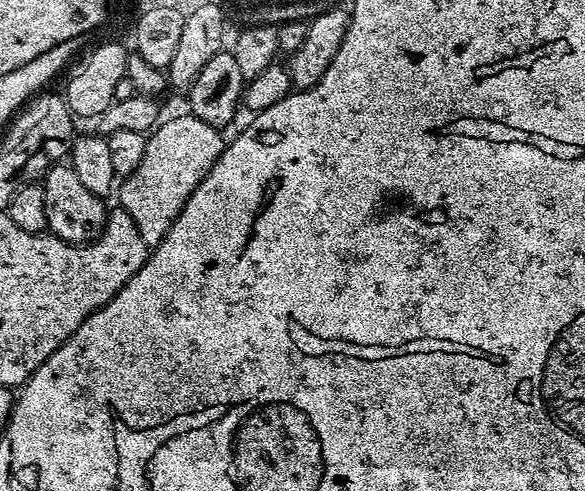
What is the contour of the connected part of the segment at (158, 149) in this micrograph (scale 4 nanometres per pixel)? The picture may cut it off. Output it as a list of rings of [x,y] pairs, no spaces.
[[[185,114],[166,120],[157,123],[148,136],[142,162],[138,162],[130,175],[123,177],[118,188],[119,207],[124,208],[130,218],[134,218],[134,226],[138,226],[142,242],[150,246],[162,242],[162,238],[178,218],[182,206],[186,206],[190,194],[194,194],[202,178],[206,178],[226,147],[225,137],[220,137],[223,136],[221,129],[202,122],[202,118]]]

